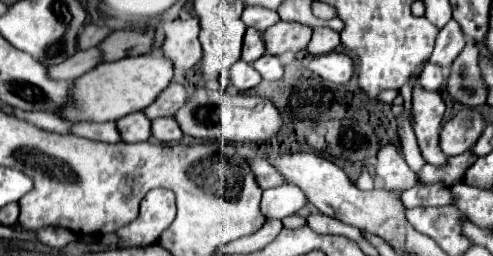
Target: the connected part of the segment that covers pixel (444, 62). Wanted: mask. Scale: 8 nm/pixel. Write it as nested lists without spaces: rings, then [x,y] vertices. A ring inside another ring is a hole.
[[[450,20],[436,38],[436,48],[430,56],[430,64],[440,66],[442,70],[450,70],[452,62],[464,50],[464,46],[466,46],[466,38],[460,32],[460,26],[454,20]]]

